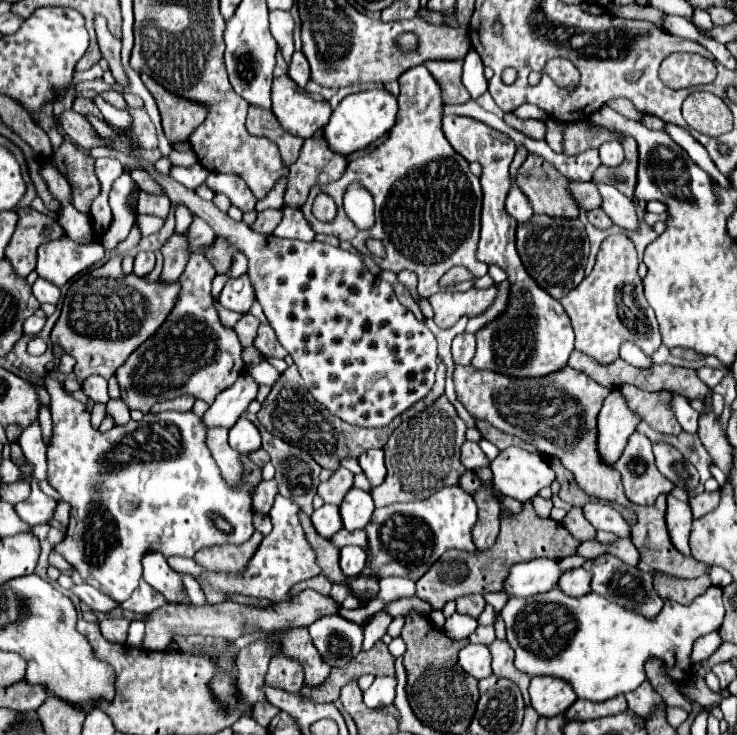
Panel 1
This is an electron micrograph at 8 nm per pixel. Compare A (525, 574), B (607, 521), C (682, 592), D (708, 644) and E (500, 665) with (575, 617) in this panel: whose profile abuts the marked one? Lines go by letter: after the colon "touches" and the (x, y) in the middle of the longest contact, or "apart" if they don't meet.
A: touches (533, 595)
B: apart
C: touches (691, 601)
D: touches (694, 644)
E: touches (514, 659)

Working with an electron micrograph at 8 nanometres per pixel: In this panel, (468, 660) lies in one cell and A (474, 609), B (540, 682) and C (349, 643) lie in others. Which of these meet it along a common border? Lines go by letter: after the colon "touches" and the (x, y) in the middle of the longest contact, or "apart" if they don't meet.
A: apart
B: apart
C: apart

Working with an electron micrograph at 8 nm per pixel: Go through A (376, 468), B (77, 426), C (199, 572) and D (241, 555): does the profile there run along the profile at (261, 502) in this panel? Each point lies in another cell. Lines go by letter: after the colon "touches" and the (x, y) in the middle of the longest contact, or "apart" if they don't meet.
A: apart
B: touches (253, 497)
C: touches (272, 504)
D: apart

